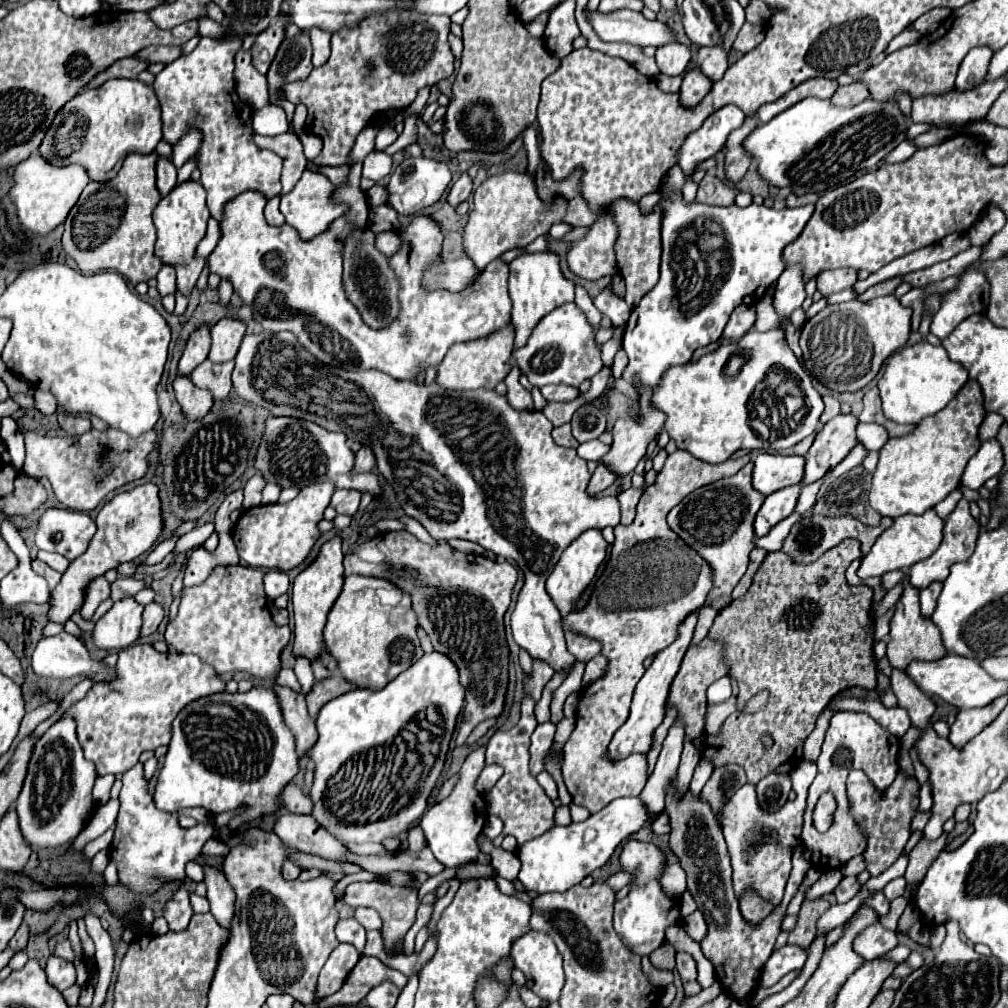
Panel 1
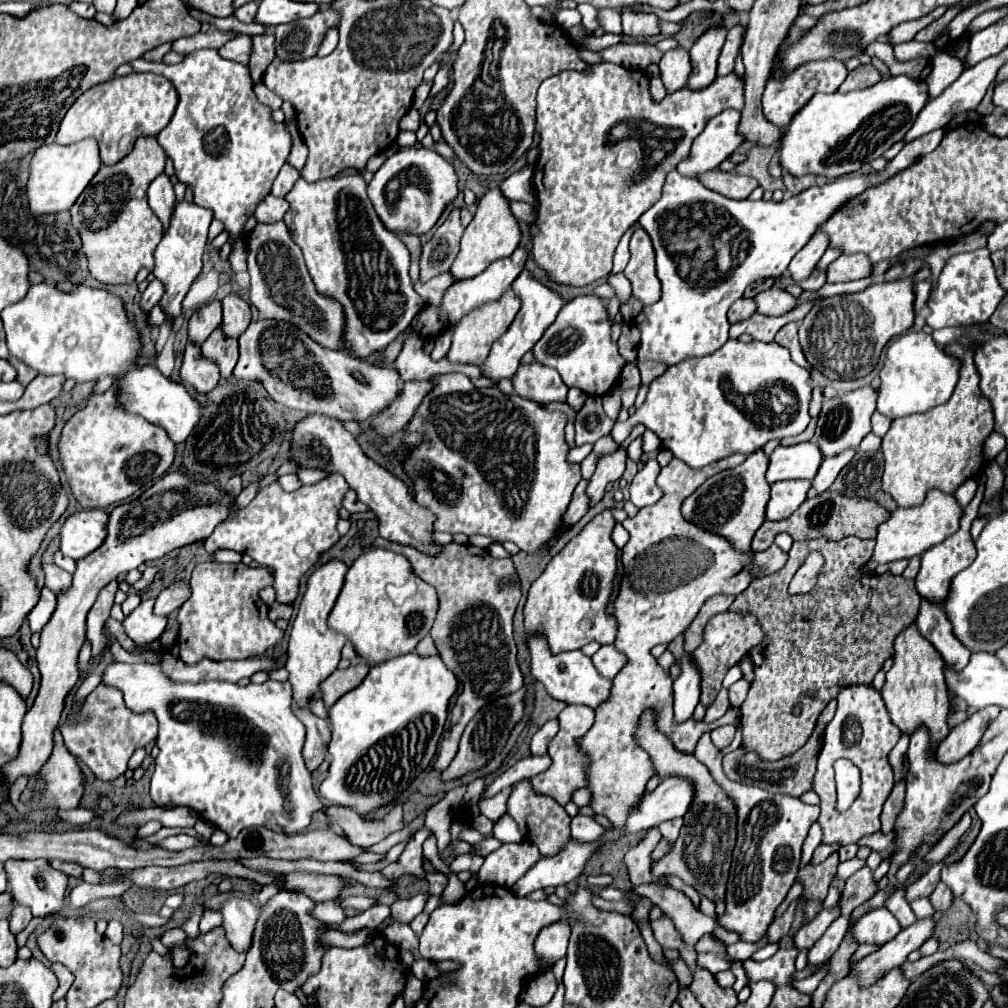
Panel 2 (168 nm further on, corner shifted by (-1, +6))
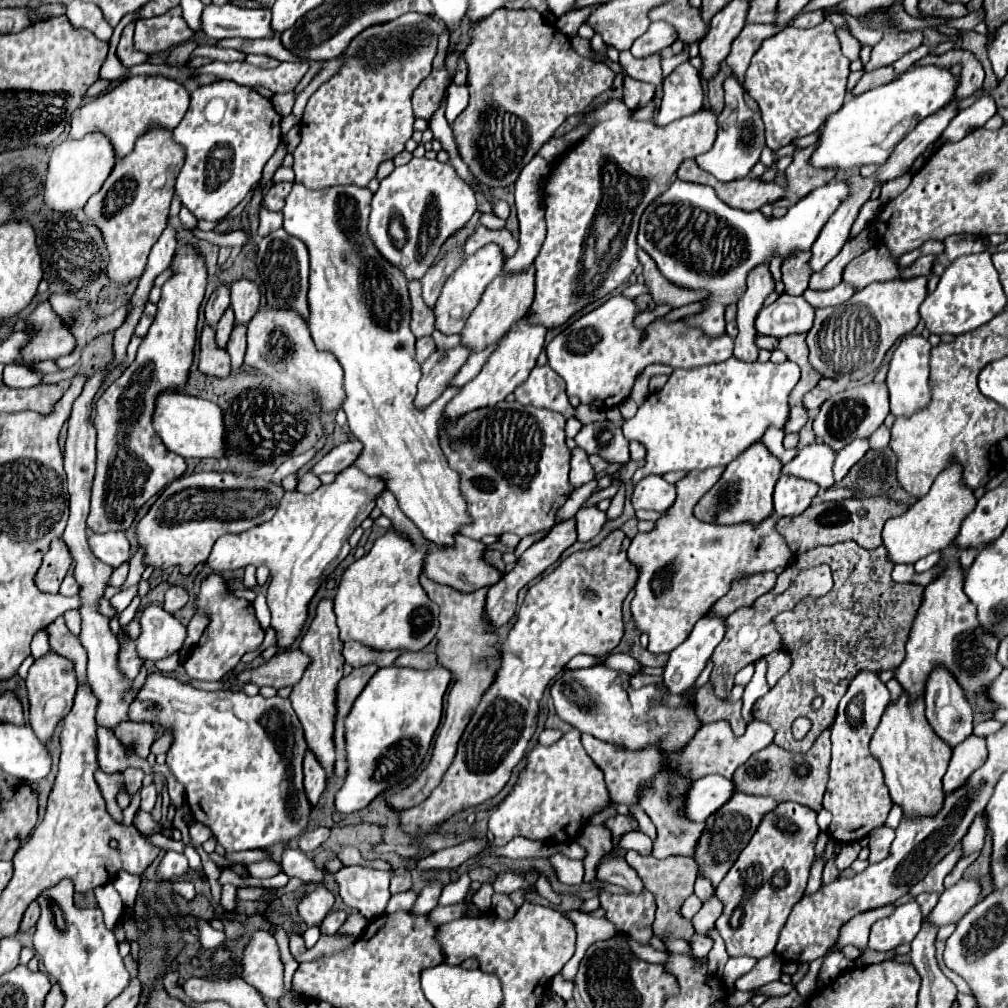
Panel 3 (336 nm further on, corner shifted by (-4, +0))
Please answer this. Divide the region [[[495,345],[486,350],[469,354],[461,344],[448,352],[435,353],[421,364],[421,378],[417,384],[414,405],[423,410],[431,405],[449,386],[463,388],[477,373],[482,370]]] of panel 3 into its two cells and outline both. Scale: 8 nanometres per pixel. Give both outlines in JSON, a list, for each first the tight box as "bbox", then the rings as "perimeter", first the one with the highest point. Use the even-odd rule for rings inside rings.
[{"bbox":[413,344,469,410],"perimeter":[[[459,344],[448,352],[436,350],[421,364],[421,378],[413,401],[418,410],[426,409],[451,386],[451,381],[467,362],[468,356],[469,350]]]},{"bbox":[451,345,495,388],"perimeter":[[[491,345],[482,352],[469,354],[467,362],[456,374],[456,377],[453,378],[453,381],[451,381],[451,386],[463,388],[463,385],[466,385],[468,381],[471,381],[474,376],[482,370],[482,366],[485,365],[485,361],[488,359],[494,348],[495,345]]]}]

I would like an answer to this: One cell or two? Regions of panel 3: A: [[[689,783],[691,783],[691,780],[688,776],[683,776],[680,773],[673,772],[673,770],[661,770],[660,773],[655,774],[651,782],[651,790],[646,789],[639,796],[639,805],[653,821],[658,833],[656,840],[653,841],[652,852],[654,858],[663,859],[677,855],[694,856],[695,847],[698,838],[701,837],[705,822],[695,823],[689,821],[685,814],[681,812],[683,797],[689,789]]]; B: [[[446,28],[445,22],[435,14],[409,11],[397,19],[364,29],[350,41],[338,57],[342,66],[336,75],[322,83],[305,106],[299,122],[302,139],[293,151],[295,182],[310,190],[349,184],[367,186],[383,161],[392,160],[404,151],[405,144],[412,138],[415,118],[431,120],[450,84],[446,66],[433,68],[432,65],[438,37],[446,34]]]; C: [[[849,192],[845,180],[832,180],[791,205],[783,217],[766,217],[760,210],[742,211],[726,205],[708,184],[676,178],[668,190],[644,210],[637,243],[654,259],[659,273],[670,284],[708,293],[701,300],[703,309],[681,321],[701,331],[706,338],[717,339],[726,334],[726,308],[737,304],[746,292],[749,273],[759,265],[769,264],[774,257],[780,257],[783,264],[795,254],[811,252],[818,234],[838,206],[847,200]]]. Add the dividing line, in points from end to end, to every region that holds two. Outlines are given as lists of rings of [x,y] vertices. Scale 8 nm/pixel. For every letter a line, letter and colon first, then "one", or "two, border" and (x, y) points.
A: one
B: two, border (432, 67), (412, 92), (410, 103), (412, 114), (415, 117)
C: one

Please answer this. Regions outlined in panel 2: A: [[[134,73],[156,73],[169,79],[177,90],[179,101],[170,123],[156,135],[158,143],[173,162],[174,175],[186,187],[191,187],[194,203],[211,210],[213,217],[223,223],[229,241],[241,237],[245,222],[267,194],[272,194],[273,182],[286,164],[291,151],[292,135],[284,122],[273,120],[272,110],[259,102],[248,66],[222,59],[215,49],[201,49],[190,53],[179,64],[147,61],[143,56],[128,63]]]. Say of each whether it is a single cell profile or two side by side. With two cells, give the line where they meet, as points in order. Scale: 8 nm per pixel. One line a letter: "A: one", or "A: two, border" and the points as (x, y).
A: one

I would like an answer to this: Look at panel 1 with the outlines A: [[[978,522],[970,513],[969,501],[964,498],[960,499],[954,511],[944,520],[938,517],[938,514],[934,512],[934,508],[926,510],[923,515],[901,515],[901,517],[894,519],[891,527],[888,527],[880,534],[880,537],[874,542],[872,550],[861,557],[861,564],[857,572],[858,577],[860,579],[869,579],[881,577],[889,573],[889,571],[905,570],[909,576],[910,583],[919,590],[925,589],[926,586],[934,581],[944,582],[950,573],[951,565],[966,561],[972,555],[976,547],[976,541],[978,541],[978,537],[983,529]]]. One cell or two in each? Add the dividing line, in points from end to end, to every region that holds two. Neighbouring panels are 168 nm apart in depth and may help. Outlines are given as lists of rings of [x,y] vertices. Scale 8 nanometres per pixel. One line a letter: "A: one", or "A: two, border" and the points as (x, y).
A: two, border (944, 520), (942, 538), (937, 547), (928, 556), (914, 563), (906, 571)

